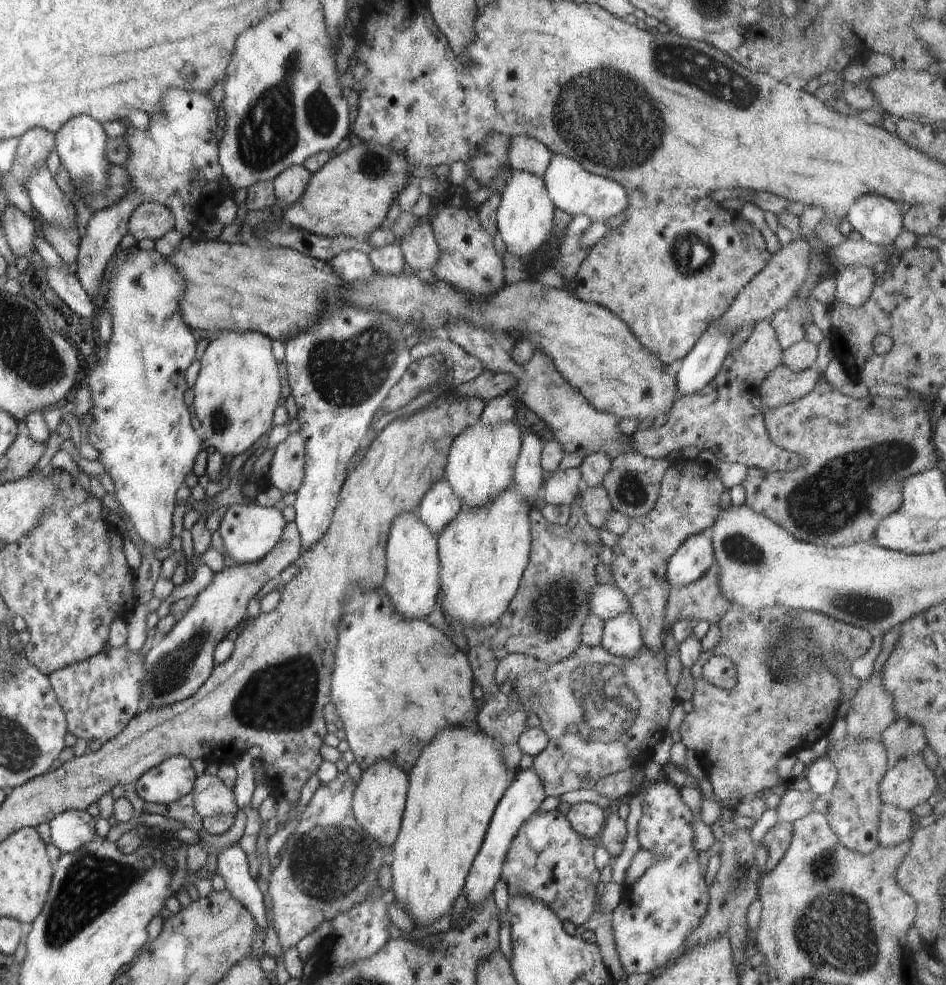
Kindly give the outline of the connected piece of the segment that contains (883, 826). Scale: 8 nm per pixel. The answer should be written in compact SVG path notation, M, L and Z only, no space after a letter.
M882 804L877 832L880 845L894 848L908 841L915 829L916 818L913 812L896 808L892 804Z

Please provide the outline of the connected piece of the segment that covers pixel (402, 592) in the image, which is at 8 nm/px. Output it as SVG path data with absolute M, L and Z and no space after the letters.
M416 511L402 512L390 526L386 547L386 576L384 590L388 594L396 612L404 618L427 618L439 601L440 558L438 535L434 534Z

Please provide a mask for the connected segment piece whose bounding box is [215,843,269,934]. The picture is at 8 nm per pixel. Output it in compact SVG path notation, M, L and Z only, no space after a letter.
M238 843L230 845L217 856L216 873L226 882L226 889L240 900L252 914L257 929L266 934L268 917L263 903L263 894L258 882L250 877L247 855Z

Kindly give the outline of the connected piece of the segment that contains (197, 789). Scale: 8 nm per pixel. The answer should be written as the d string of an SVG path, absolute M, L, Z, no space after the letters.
M204 771L197 776L192 794L194 794L194 808L203 819L228 814L236 817L239 809L236 806L234 791L228 788L218 775Z

